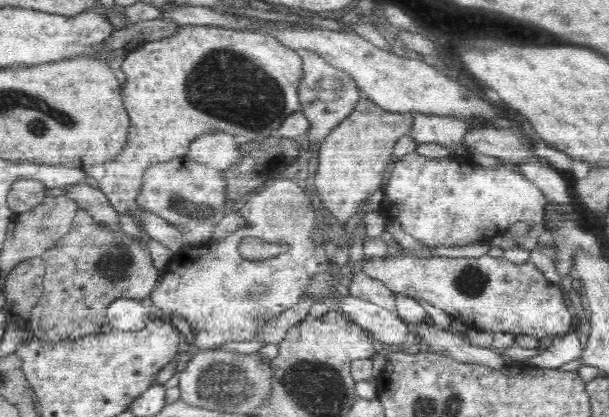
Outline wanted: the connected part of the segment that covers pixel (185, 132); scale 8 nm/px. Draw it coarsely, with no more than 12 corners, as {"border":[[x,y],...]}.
{"border":[[180,25],[121,64],[130,117],[88,166],[115,210],[213,130],[241,145],[302,108],[303,62],[264,32]]}

